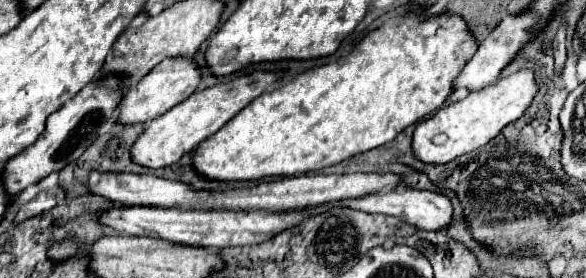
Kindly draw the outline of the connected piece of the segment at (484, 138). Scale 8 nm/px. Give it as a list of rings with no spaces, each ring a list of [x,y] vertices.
[[[521,69],[521,71],[517,71],[517,73],[513,73],[513,75],[505,77],[505,79],[499,79],[493,85],[487,85],[485,89],[471,91],[465,99],[441,107],[435,115],[431,115],[429,119],[425,119],[425,121],[421,121],[417,125],[415,135],[413,135],[413,151],[425,163],[449,163],[449,161],[453,161],[455,157],[459,157],[463,153],[475,151],[475,149],[487,145],[503,129],[503,125],[513,123],[519,117],[523,117],[525,111],[531,107],[533,97],[537,93],[539,93],[539,83],[535,81],[535,71],[533,69]]]

